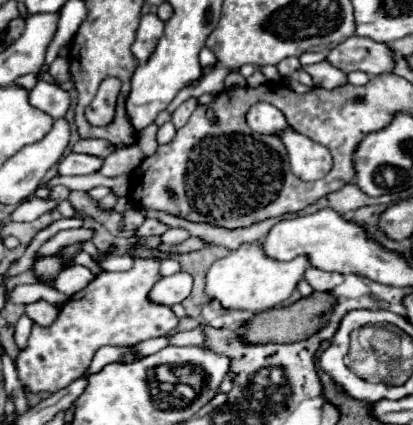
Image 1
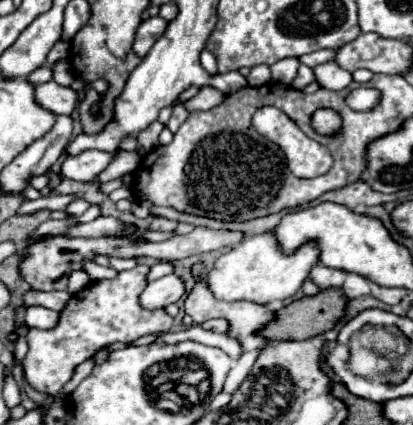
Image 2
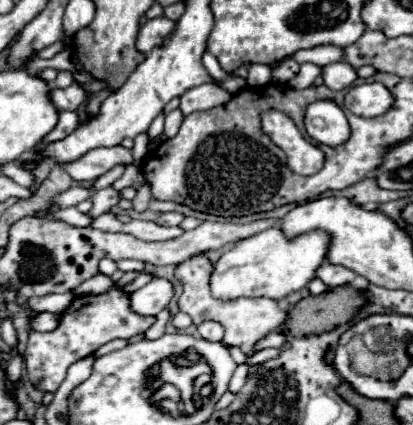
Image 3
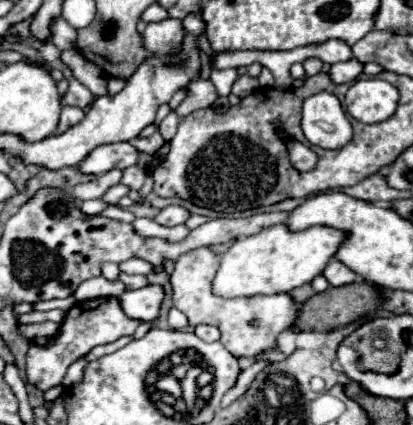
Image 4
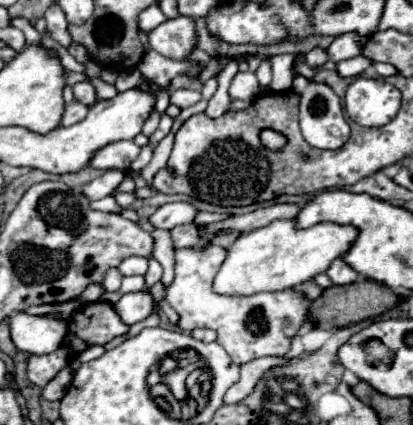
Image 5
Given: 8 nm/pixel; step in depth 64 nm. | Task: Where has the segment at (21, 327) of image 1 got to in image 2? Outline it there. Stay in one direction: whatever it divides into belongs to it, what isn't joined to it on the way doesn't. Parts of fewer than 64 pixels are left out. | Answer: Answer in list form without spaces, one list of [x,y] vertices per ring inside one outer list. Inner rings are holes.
[[[24,326],[24,328],[18,328],[16,332],[18,332],[18,340],[16,340],[14,354],[16,354],[16,362],[20,364],[24,360],[24,356],[26,356],[26,352],[28,352],[28,346],[26,346],[26,332],[28,332],[28,328]]]

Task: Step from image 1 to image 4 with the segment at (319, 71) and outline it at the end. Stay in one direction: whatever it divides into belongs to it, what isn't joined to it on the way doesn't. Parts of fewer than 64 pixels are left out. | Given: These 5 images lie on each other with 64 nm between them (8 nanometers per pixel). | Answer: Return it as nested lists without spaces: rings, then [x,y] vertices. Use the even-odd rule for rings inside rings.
[[[352,58],[352,60],[346,60],[346,62],[334,64],[330,68],[330,76],[332,76],[332,82],[342,84],[342,82],[352,82],[352,80],[360,78],[362,70],[364,70],[364,64],[358,62],[356,58]]]

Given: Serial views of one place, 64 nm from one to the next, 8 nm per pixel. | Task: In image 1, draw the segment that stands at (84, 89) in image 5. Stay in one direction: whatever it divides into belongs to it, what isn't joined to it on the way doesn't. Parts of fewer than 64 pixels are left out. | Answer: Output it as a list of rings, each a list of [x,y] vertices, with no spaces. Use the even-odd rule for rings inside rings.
[[[38,80],[38,84],[30,90],[30,104],[52,118],[62,118],[70,110],[70,94],[58,84]]]

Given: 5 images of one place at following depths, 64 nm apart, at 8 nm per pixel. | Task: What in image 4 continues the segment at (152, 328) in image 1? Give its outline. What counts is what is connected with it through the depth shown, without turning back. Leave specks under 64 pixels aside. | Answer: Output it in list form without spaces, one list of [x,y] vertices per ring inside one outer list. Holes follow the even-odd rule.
[[[112,296],[74,304],[68,310],[66,320],[60,326],[60,336],[56,336],[56,340],[48,348],[36,348],[36,344],[30,346],[30,350],[26,354],[28,382],[40,390],[48,390],[48,388],[60,384],[64,378],[64,372],[68,370],[68,366],[74,360],[86,356],[94,346],[110,344],[122,336],[132,336],[138,324],[140,324],[138,320],[128,320],[128,316],[124,316],[124,312],[118,304],[118,298],[112,298]]]

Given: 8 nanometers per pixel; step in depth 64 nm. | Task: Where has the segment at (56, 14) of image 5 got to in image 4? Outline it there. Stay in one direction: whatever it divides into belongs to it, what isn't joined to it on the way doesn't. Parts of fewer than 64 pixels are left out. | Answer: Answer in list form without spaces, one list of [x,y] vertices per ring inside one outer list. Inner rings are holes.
[[[54,16],[50,20],[50,38],[60,50],[70,50],[76,46],[76,30],[62,16]]]

